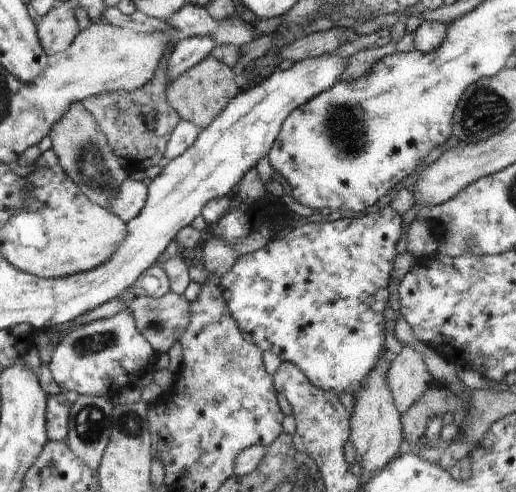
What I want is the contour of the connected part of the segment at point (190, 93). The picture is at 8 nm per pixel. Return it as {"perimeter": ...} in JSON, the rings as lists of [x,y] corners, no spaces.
{"perimeter":[[[208,56],[196,66],[178,76],[166,89],[170,106],[179,114],[181,120],[188,120],[200,128],[206,128],[226,108],[228,102],[242,91],[240,78],[214,56]]]}

